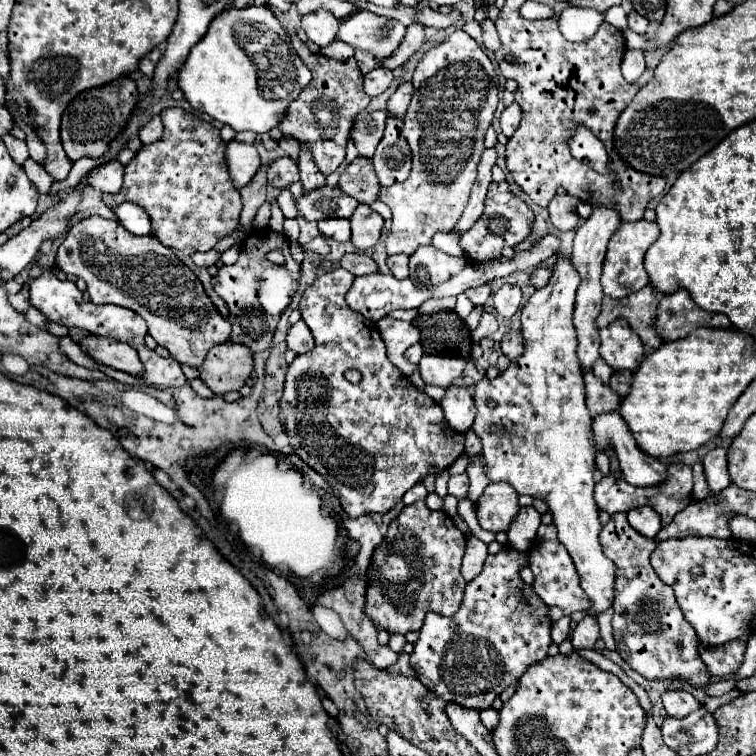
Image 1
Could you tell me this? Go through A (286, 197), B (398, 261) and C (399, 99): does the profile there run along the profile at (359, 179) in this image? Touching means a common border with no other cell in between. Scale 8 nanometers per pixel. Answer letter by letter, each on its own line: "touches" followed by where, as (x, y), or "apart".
A: apart
B: apart
C: apart

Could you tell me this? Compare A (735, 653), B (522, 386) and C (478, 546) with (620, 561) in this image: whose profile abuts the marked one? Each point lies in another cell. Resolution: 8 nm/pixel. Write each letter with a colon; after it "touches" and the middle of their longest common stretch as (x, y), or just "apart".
A: touches (702, 661)
B: touches (610, 560)
C: apart

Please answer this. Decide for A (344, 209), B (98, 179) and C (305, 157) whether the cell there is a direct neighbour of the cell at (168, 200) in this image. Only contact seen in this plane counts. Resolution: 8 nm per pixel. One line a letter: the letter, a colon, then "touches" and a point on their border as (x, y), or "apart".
A: apart
B: touches (121, 184)
C: apart

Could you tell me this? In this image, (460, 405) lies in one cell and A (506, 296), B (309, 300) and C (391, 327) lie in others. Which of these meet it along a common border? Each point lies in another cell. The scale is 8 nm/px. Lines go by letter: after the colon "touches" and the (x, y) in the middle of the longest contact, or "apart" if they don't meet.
A: apart
B: touches (447, 422)
C: apart

